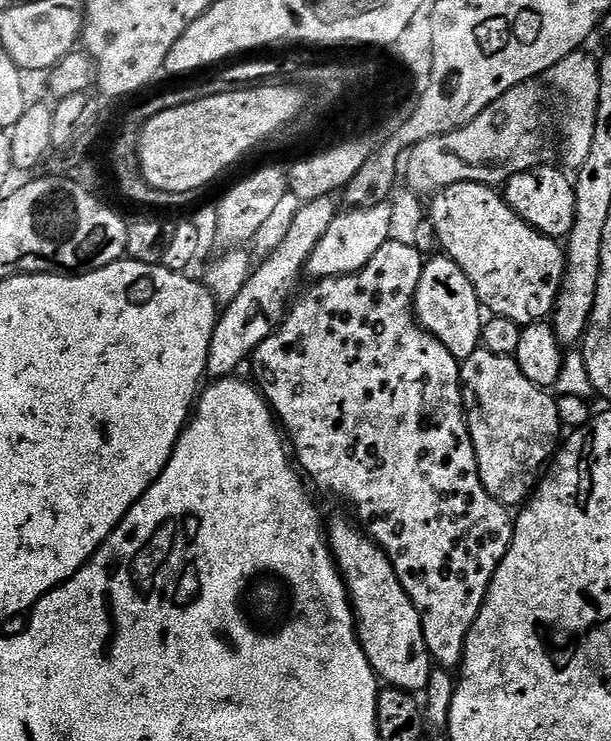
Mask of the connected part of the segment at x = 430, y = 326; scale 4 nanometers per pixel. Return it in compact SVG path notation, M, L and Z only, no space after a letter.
M437 254L433 260L429 259L425 263L422 278L418 282L414 311L420 327L434 338L438 338L438 342L442 342L442 346L446 346L446 350L450 350L450 354L454 354L456 360L463 362L466 358L470 358L470 354L474 354L476 348L481 347L482 315L480 316L480 312L482 313L482 305L480 299L474 286L470 286L470 278L462 274L460 267L450 257Z

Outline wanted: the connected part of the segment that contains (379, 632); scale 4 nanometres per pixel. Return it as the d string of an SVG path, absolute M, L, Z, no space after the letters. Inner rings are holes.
M349 520L329 523L326 535L336 567L340 569L340 577L348 587L352 610L356 613L356 634L360 638L362 650L385 685L420 694L431 682L434 669L434 661L428 653L422 630L420 612L414 602L410 602L390 558L363 527Z

